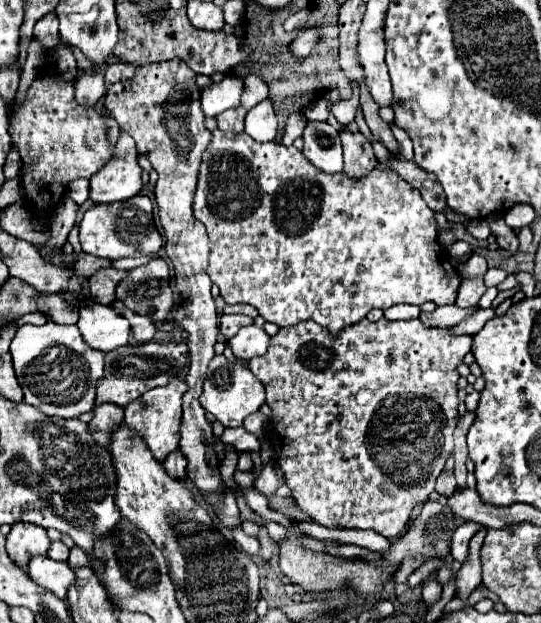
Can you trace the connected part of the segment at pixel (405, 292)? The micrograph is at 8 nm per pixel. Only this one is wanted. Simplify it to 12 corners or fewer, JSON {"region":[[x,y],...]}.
{"region":[[212,132],[194,216],[226,304],[338,334],[454,304],[394,170]]}

